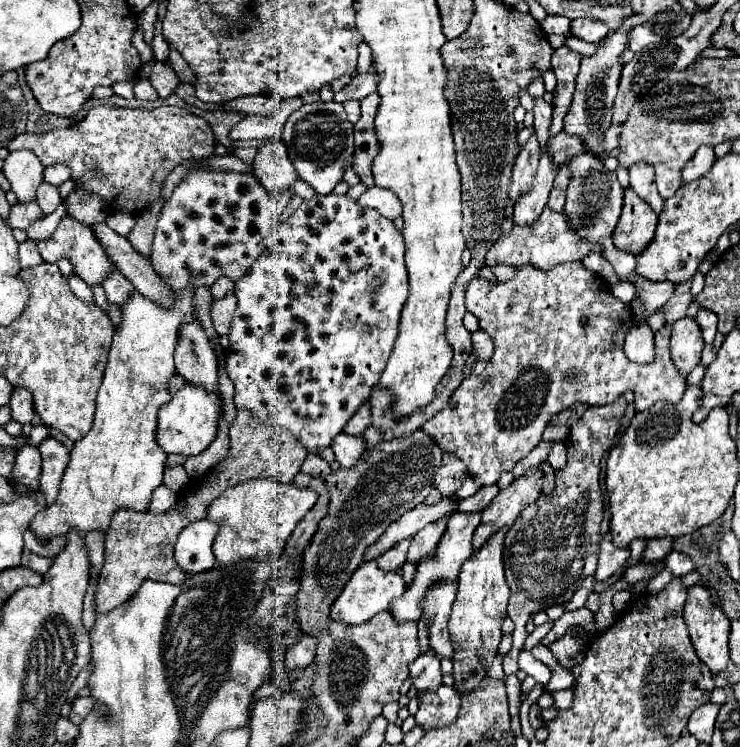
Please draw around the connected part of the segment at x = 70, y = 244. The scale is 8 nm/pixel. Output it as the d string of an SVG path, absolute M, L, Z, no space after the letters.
M65 216L61 220L61 224L57 226L55 234L49 240L39 242L37 246L39 246L39 252L41 252L41 256L43 256L45 262L57 262L59 258L67 258L73 264L75 274L79 274L89 286L93 286L95 282L101 282L111 272L111 260L103 252L103 246L95 240L91 228L85 226L85 224L81 224L79 220L75 220L71 216Z

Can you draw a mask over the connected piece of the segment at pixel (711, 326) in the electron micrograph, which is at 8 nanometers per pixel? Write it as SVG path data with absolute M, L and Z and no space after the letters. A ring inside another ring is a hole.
M701 308L695 320L699 322L699 328L701 328L701 332L703 332L703 340L705 340L707 344L711 344L713 338L715 338L715 332L717 332L717 316L715 316L711 310L703 310L703 308Z

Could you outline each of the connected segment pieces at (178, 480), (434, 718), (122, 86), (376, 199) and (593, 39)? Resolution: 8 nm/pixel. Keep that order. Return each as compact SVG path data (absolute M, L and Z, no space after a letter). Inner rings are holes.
M169 466L167 470L165 470L165 478L163 478L163 484L167 486L167 488L171 488L171 490L175 490L175 492L181 492L185 486L187 486L187 482L189 482L189 476L187 476L187 472L185 472L185 468L183 466Z
M441 686L437 692L421 694L419 700L421 704L415 714L415 720L421 728L431 730L455 722L461 704L461 696L455 692L455 688Z
M125 80L125 82L115 82L113 84L113 90L117 96L123 96L123 98L133 98L133 86L135 86L137 80Z
M379 186L367 188L357 202L361 206L377 210L379 214L383 214L389 220L397 220L401 216L401 204L399 204L397 196L391 190L385 190L385 188L379 188Z
M579 18L571 22L571 30L569 30L575 38L591 42L591 44L599 44L603 40L603 36L609 32L609 28L605 24L601 24L599 20L591 20L591 18Z

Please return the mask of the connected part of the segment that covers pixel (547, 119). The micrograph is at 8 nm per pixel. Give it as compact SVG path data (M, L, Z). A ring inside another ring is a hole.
M535 98L533 112L535 112L535 132L537 132L537 136L547 136L547 128L551 124L551 104L545 102L543 98Z

